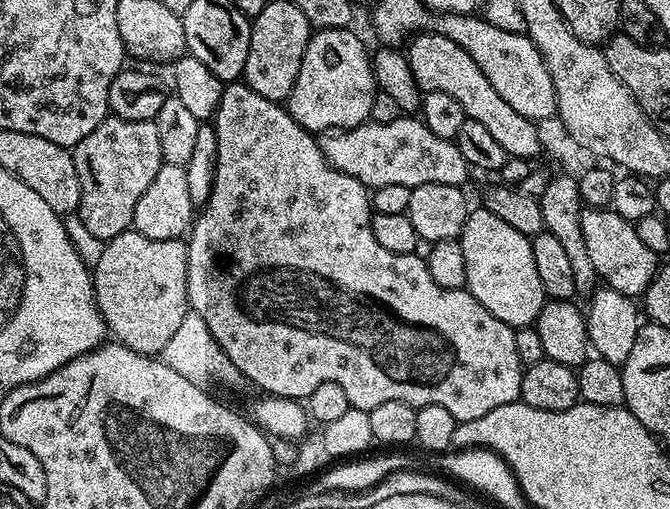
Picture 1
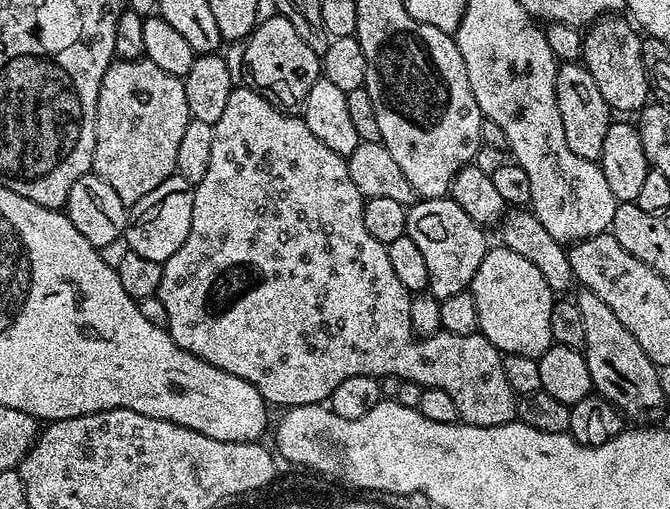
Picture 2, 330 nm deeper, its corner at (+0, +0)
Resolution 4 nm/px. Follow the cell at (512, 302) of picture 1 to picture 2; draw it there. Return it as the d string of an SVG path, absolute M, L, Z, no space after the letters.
M503 246L489 247L482 266L470 285L474 306L478 306L479 331L504 354L526 354L539 357L554 341L550 330L550 314L554 303L552 287L534 262L526 262L522 254Z

